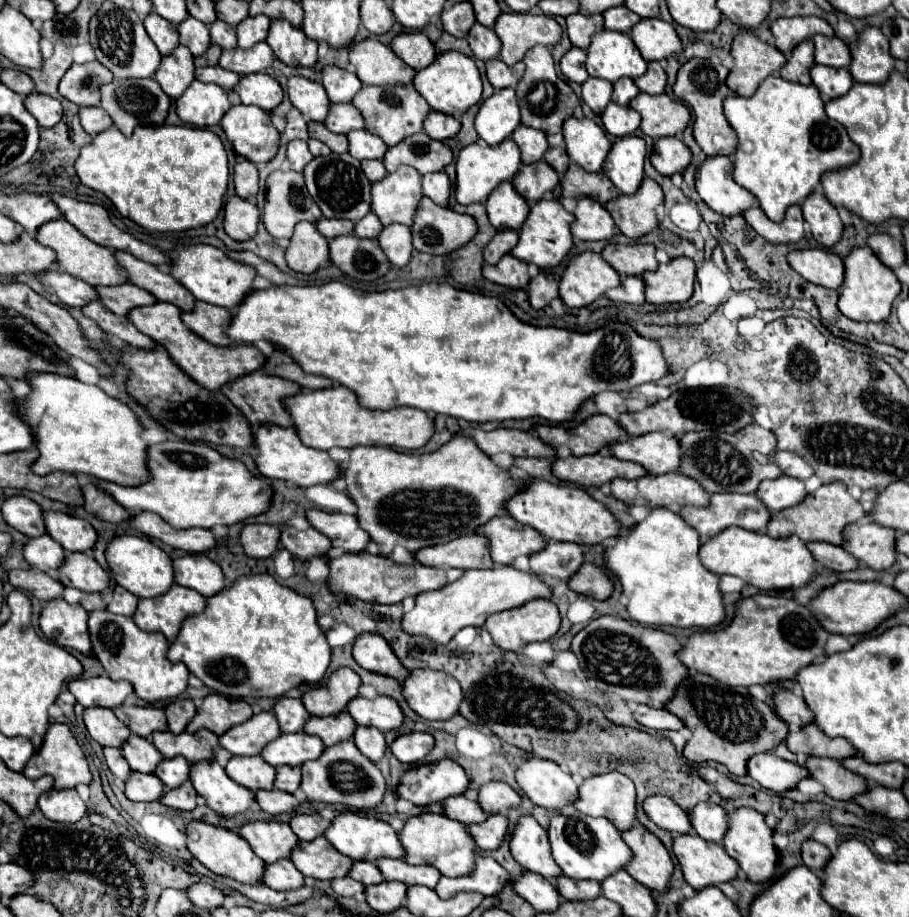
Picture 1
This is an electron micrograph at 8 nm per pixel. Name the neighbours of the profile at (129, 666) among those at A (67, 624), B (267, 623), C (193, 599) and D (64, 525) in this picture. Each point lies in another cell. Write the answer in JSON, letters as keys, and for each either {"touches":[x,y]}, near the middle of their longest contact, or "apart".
{"A":{"touches":[90,635]},"B":{"touches":[176,662]},"C":{"touches":[149,631]},"D":"apart"}

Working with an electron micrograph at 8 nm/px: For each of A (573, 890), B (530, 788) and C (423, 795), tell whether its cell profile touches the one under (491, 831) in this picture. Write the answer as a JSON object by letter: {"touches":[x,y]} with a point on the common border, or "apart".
{"A":"apart","B":"apart","C":"apart"}

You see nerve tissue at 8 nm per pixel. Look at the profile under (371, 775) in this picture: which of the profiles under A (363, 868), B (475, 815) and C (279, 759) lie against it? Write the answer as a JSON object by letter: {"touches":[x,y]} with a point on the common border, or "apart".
{"A":"apart","B":"apart","C":{"touches":[315,759]}}

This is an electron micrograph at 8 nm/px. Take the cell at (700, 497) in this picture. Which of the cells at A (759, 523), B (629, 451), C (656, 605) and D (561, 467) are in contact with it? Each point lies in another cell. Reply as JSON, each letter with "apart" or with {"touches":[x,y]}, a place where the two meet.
{"A":{"touches":[697,506]},"B":{"touches":[663,473]},"C":{"touches":[660,506]},"D":{"touches":[626,478]}}

